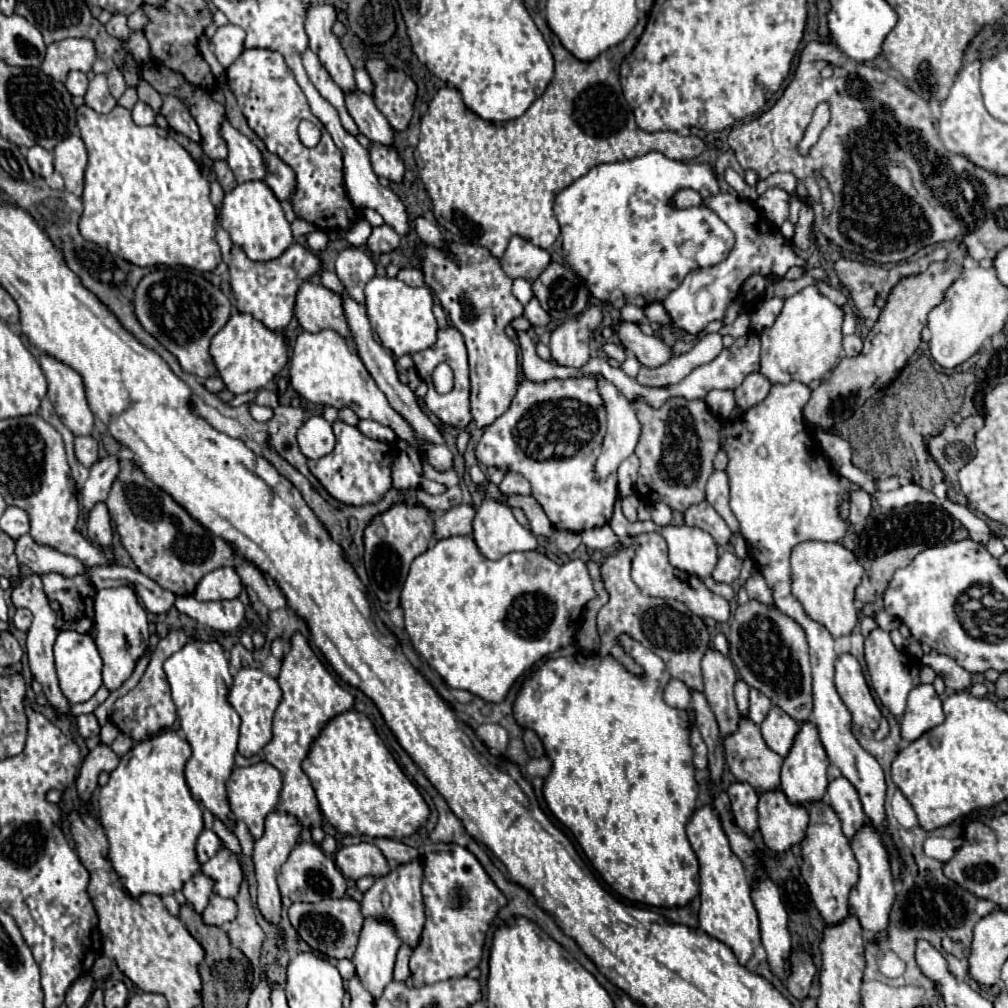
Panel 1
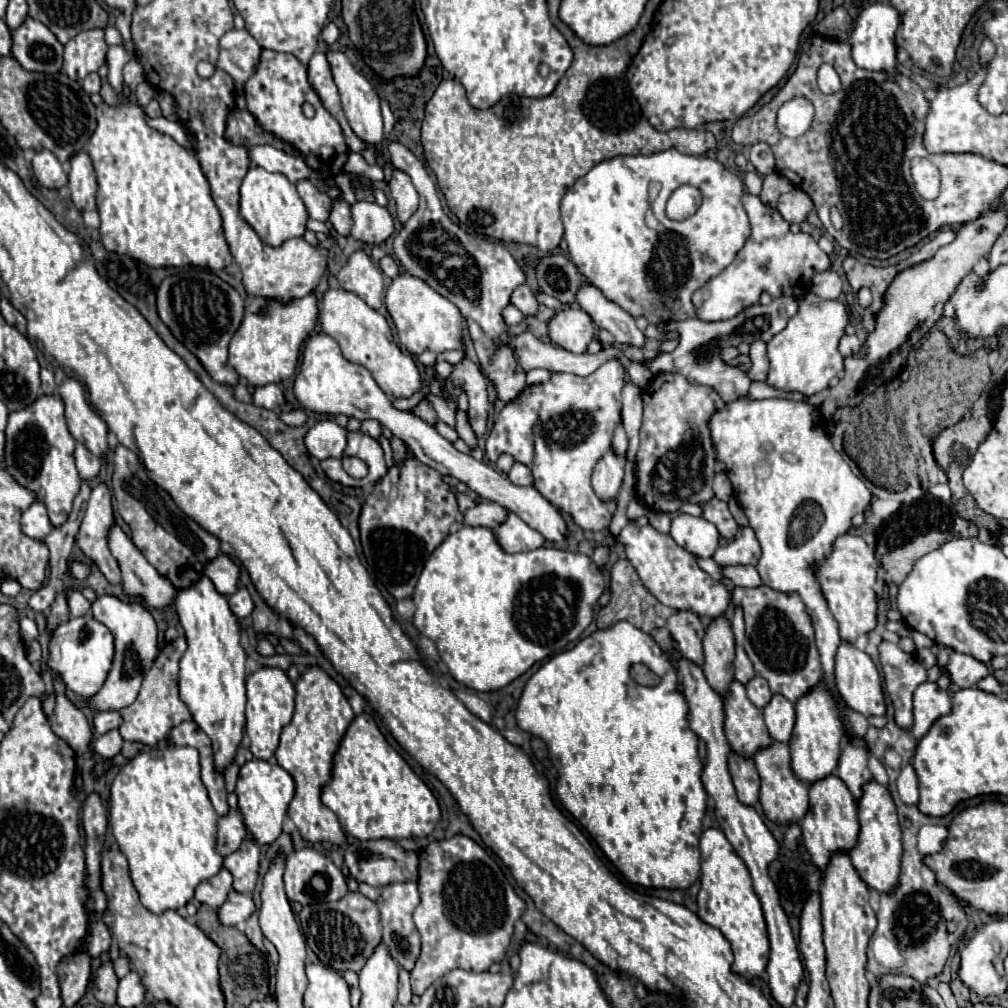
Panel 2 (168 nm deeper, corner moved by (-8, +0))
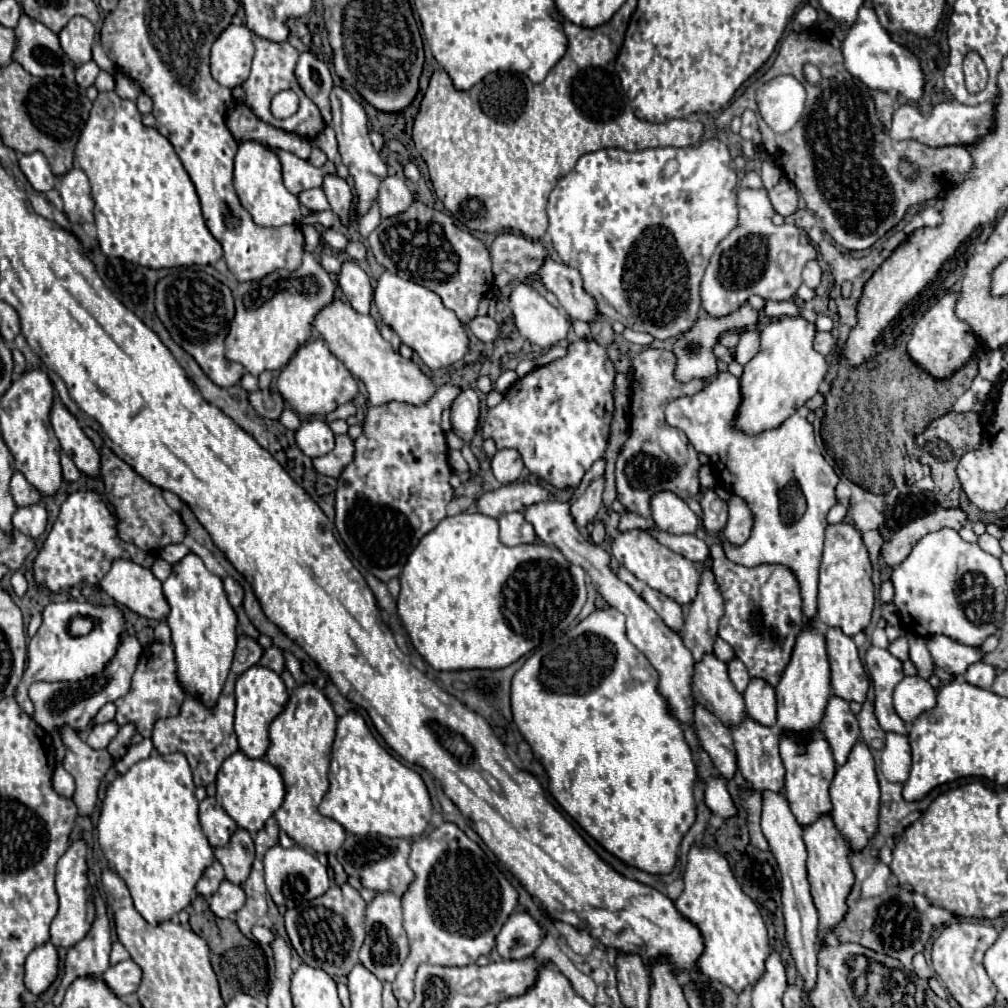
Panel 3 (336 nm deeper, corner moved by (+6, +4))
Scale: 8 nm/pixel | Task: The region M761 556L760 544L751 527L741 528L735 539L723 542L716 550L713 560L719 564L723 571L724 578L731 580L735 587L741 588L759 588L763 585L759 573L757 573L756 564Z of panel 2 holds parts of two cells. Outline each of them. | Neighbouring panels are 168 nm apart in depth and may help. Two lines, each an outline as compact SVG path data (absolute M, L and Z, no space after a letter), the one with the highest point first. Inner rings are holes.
M751 527L741 528L735 539L723 542L716 550L713 560L720 569L732 566L756 566L761 556L760 544Z
M732 566L722 568L724 578L731 580L735 587L759 588L763 585L756 566Z

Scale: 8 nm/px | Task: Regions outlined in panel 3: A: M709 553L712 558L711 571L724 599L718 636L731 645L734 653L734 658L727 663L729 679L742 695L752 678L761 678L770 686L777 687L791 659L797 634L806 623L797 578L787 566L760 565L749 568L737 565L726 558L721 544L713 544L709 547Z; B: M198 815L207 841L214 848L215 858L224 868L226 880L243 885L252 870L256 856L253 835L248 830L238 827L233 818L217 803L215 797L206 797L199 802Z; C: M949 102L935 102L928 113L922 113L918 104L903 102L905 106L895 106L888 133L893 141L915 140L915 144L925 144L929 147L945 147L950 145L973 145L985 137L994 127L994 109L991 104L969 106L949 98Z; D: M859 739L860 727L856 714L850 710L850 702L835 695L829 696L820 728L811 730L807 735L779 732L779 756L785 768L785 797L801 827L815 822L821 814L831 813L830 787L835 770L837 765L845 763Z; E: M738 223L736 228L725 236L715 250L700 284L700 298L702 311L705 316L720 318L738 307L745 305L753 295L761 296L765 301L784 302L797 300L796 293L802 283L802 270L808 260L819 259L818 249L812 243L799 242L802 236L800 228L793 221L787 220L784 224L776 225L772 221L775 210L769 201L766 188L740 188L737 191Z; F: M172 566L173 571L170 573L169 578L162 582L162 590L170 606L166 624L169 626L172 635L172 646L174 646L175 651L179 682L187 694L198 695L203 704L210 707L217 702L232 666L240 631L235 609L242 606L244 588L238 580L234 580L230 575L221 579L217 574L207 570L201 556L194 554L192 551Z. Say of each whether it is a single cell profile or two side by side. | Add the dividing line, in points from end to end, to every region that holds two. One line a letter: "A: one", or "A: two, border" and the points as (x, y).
A: two, border (734, 657), (746, 667), (746, 670), (752, 677)
B: two, border (238, 827), (227, 843), (214, 849)
C: one
D: two, border (820, 728), (830, 746), (834, 760), (838, 764)
E: one
F: two, border (223, 579), (224, 592), (228, 602), (234, 609)

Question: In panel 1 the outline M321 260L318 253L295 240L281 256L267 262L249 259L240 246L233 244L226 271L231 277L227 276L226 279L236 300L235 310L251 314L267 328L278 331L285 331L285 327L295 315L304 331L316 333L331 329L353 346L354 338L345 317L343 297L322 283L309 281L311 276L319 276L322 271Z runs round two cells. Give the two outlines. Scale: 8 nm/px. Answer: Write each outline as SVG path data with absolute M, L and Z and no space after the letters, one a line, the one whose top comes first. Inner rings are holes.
M295 241L281 256L257 262L249 259L240 246L233 244L230 259L227 261L227 280L233 291L235 310L251 314L256 320L265 324L271 330L285 331L285 327L294 316L296 296L303 283L308 282L311 276L319 276L323 269L322 259L318 253Z
M303 283L296 296L294 315L306 332L331 329L353 346L354 338L345 317L343 297L322 283Z

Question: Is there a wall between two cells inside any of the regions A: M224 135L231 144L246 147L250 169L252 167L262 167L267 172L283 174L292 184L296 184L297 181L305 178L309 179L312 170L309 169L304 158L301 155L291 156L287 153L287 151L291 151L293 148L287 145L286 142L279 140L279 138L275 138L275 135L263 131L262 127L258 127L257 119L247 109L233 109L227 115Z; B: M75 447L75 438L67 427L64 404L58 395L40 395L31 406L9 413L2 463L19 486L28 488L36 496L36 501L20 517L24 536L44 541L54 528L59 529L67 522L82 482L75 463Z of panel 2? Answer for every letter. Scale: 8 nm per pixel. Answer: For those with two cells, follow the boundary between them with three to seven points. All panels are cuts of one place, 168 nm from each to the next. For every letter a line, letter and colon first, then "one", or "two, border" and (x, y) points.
A: two, border (246, 147), (249, 144), (267, 143), (286, 151)
B: two, border (36, 501), (40, 501), (44, 505), (48, 519), (54, 527)

